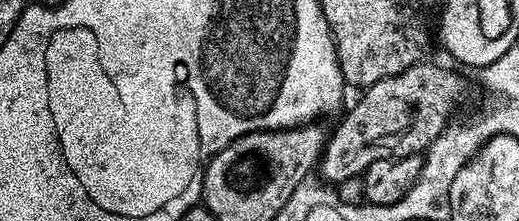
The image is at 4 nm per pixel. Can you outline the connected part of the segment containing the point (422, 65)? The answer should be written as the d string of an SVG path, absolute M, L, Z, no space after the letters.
M425 60L406 68L406 72L398 72L398 76L390 76L386 80L378 80L378 84L367 87L364 94L352 106L352 111L336 126L336 131L327 135L324 153L318 163L319 177L325 183L337 184L351 178L359 178L370 164L379 158L405 158L411 154L423 155L434 140L453 121L452 113L460 102L460 93L464 86L460 78L452 70L443 70L440 66L431 66L431 61Z

